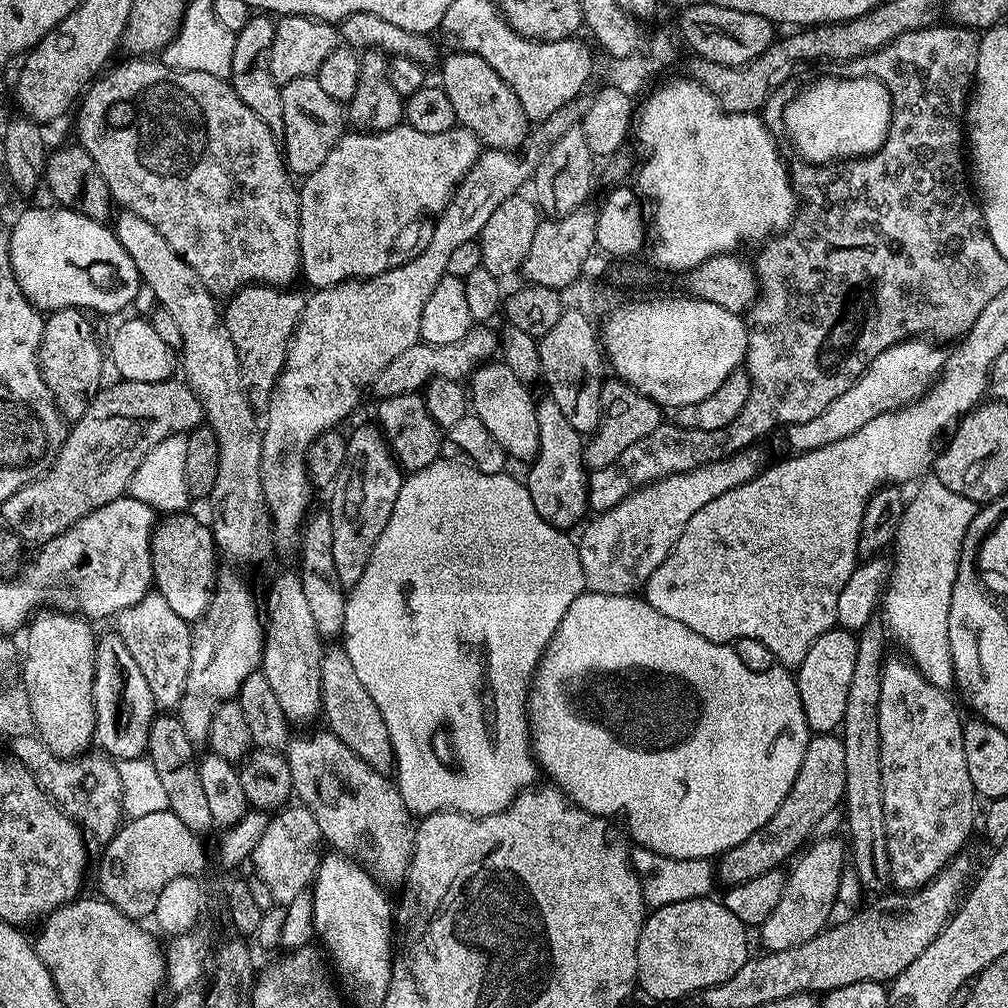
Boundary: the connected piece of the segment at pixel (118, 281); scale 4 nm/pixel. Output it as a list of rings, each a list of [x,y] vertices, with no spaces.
[[[51,207],[52,208],[28,208],[17,218],[16,225],[11,225],[8,234],[10,238],[10,262],[14,270],[14,278],[22,290],[22,294],[26,294],[26,298],[35,308],[39,308],[48,314],[55,312],[58,308],[78,308],[87,310],[89,313],[120,312],[124,307],[128,308],[129,305],[133,303],[135,295],[138,294],[142,287],[142,281],[138,274],[138,270],[134,266],[134,258],[130,258],[130,254],[126,254],[122,242],[118,242],[115,231],[113,231],[107,223],[86,218],[81,212],[77,212],[74,208]]]

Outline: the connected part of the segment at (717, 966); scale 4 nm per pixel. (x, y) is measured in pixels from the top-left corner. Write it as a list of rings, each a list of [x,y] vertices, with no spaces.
[[[701,898],[698,900],[687,900],[686,902],[670,902],[670,906],[652,908],[651,911],[645,915],[644,925],[638,938],[638,970],[636,971],[636,979],[638,981],[639,991],[644,991],[650,999],[680,1000],[683,996],[690,995],[691,992],[700,994],[703,993],[706,988],[717,988],[722,982],[734,978],[734,974],[738,974],[738,970],[742,970],[742,966],[750,959],[750,951],[748,952],[749,925],[744,924],[738,918],[734,918],[734,914],[730,914],[730,910],[726,910],[726,906],[719,899],[712,899],[713,898]]]

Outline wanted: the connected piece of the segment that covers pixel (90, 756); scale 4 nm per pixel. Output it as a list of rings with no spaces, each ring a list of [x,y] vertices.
[[[28,733],[24,736],[13,736],[11,737],[9,744],[12,748],[13,754],[15,755],[13,757],[17,760],[17,763],[23,765],[23,767],[27,769],[29,773],[31,773],[32,777],[35,778],[35,780],[38,782],[40,788],[43,789],[43,791],[45,792],[45,795],[54,804],[56,804],[56,806],[59,807],[60,810],[64,812],[65,815],[69,816],[71,820],[76,822],[76,824],[80,825],[81,829],[87,834],[87,837],[91,839],[91,841],[93,838],[93,840],[97,843],[97,847],[102,848],[103,846],[105,846],[105,844],[108,841],[108,835],[110,832],[110,827],[108,828],[108,824],[112,824],[111,826],[116,826],[119,825],[122,820],[123,789],[122,789],[122,778],[119,776],[117,763],[114,760],[112,760],[112,758],[108,756],[106,752],[102,750],[92,750],[87,753],[80,753],[80,755],[75,757],[74,759],[72,759],[71,757],[60,757],[58,755],[54,755],[53,752],[47,746],[45,746],[44,743],[41,742],[39,736],[31,733]]]

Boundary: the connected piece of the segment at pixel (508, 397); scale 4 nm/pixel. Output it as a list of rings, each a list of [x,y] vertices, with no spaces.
[[[503,362],[496,364],[481,363],[476,371],[470,377],[470,412],[476,416],[482,426],[486,426],[486,430],[490,430],[490,434],[494,434],[494,442],[498,442],[498,446],[502,446],[502,450],[509,457],[512,456],[516,460],[525,460],[531,462],[535,460],[538,454],[538,414],[536,413],[536,400],[531,396],[529,385],[524,384],[514,374],[514,370],[510,370],[510,366],[506,366]]]

